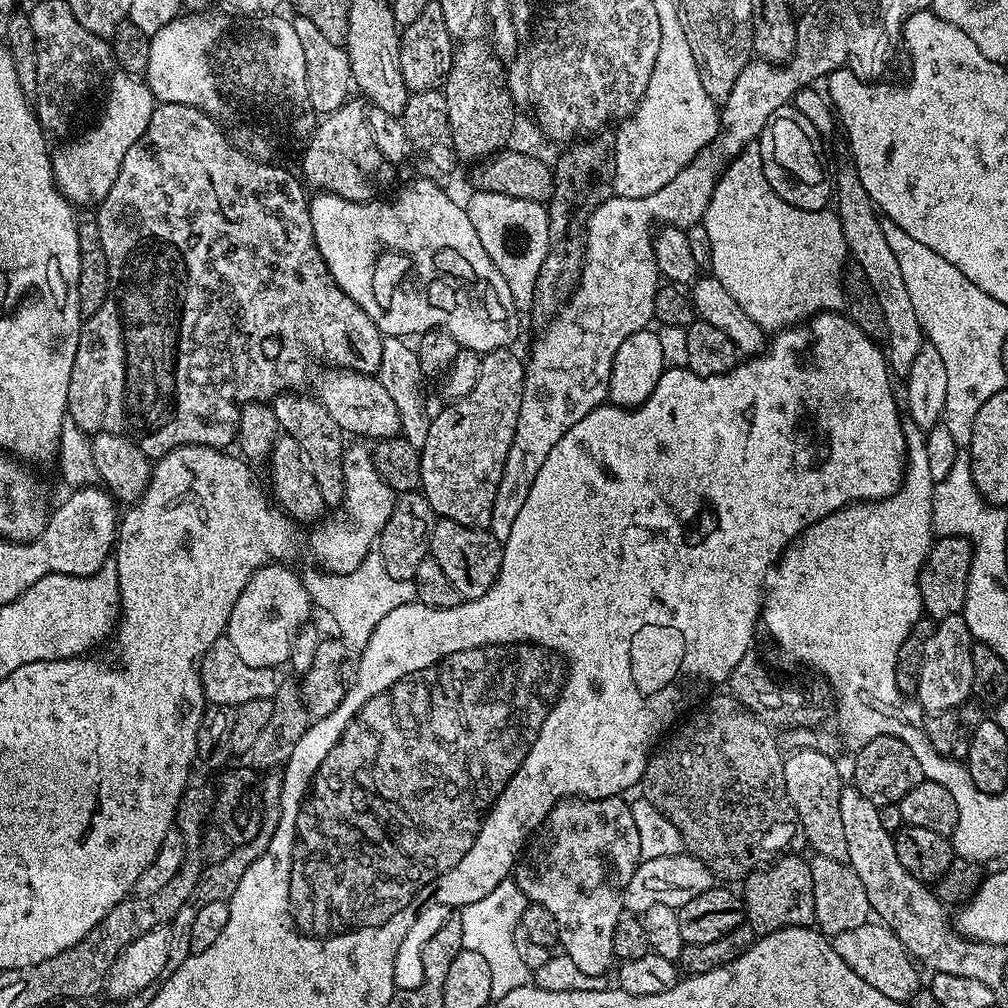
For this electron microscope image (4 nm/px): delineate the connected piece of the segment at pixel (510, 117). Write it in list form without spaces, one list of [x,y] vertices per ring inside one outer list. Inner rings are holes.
[[[472,39],[459,43],[453,51],[450,74],[447,75],[442,91],[445,94],[446,105],[448,105],[450,132],[457,157],[461,161],[480,162],[489,156],[496,155],[509,145],[507,142],[514,130],[516,110],[514,100],[506,86],[501,57],[496,55],[489,41]]]

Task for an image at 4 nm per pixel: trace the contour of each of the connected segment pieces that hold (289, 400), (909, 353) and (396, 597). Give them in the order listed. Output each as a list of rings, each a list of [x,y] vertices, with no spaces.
[[[299,391],[284,392],[271,401],[274,418],[280,424],[283,435],[294,438],[300,451],[314,474],[314,482],[318,490],[322,490],[322,498],[329,505],[341,503],[344,495],[344,450],[346,447],[345,433],[340,431],[338,422],[330,418],[330,414],[321,406],[320,401],[311,395],[300,396]]]
[[[845,166],[834,176],[834,208],[839,215],[851,259],[862,266],[862,270],[866,270],[866,278],[870,278],[870,286],[874,286],[874,294],[878,294],[878,306],[882,306],[882,315],[886,317],[886,359],[891,375],[907,378],[918,350],[926,343],[926,337],[920,328],[918,314],[914,314],[902,270],[898,270],[898,258],[894,258],[894,250],[890,250],[886,234],[882,234],[878,209],[868,197],[856,169],[851,166]]]
[[[374,550],[369,552],[356,570],[345,575],[325,572],[312,566],[312,569],[302,572],[300,577],[313,607],[324,610],[330,616],[338,630],[337,635],[353,650],[364,648],[375,626],[392,610],[416,600],[415,581],[391,577],[380,554]]]

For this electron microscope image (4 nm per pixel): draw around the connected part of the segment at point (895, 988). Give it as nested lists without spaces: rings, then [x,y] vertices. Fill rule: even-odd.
[[[869,922],[854,930],[846,930],[842,934],[831,937],[831,942],[838,958],[842,958],[842,962],[846,962],[846,966],[850,966],[850,970],[854,970],[858,978],[870,982],[874,990],[882,990],[886,998],[908,1002],[911,996],[922,987],[921,969],[917,961],[908,955],[900,939],[885,924]]]

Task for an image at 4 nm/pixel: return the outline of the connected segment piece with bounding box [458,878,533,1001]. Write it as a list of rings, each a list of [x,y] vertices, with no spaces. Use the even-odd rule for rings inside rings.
[[[509,878],[498,882],[498,886],[494,886],[486,898],[478,898],[478,902],[470,902],[459,909],[464,950],[474,950],[474,954],[479,954],[490,965],[490,994],[493,1001],[506,998],[510,990],[529,987],[533,979],[533,969],[518,958],[518,950],[514,946],[514,934],[529,903],[515,879]]]

